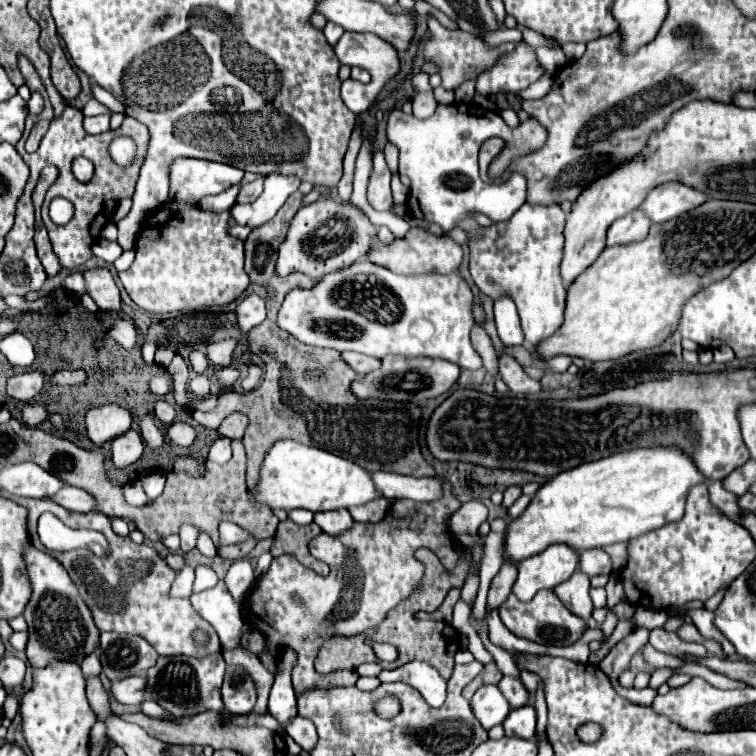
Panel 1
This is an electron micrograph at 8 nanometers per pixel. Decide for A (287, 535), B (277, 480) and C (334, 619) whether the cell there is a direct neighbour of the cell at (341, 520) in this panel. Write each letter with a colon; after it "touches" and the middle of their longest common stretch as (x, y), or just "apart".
A: touches (318, 525)
B: touches (330, 510)
C: touches (338, 534)

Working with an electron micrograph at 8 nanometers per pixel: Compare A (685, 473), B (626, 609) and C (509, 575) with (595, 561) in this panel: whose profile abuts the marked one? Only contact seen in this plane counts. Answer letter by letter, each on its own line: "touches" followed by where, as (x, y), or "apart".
A: touches (591, 548)
B: apart
C: apart

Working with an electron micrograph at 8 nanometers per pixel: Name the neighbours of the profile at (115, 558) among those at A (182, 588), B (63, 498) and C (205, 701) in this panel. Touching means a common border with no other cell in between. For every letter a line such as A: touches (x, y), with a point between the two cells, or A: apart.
A: touches (172, 584)
B: touches (69, 509)
C: touches (189, 655)

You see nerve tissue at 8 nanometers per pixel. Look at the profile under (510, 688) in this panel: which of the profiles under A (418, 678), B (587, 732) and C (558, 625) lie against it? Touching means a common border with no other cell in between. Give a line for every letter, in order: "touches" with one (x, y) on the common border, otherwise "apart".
A: apart
B: apart
C: apart

